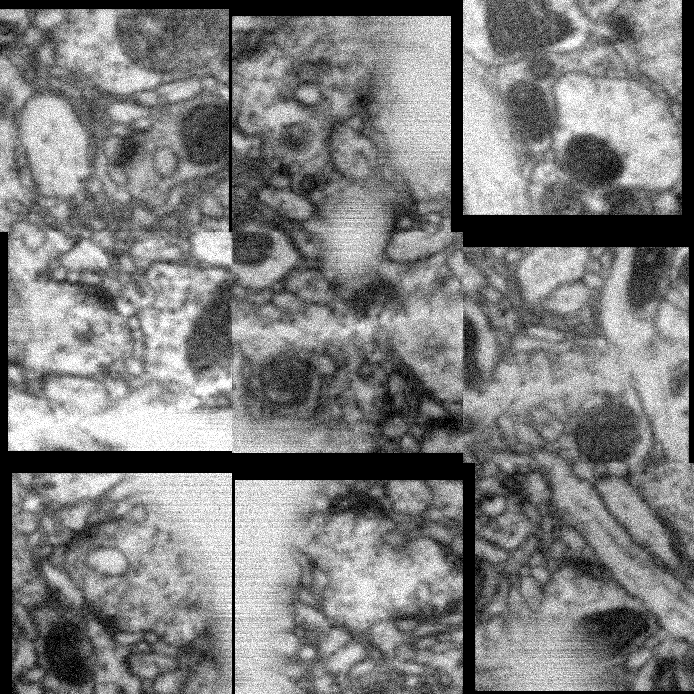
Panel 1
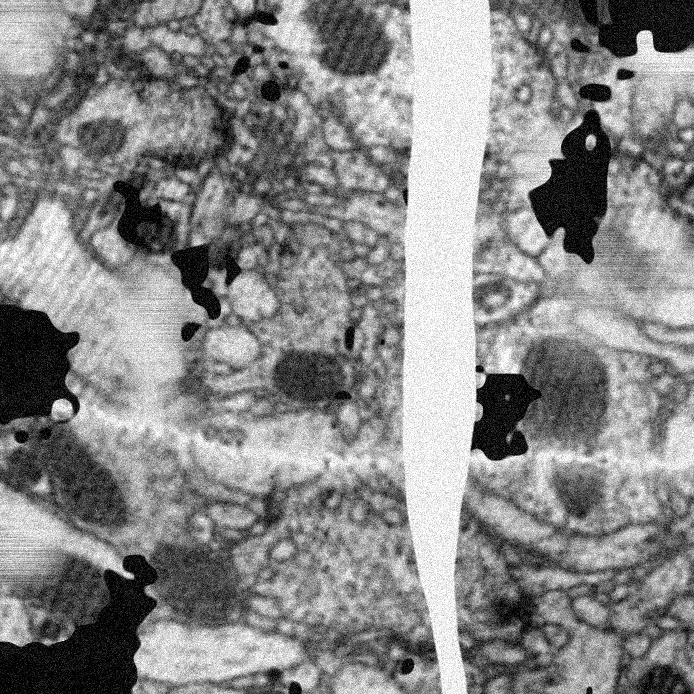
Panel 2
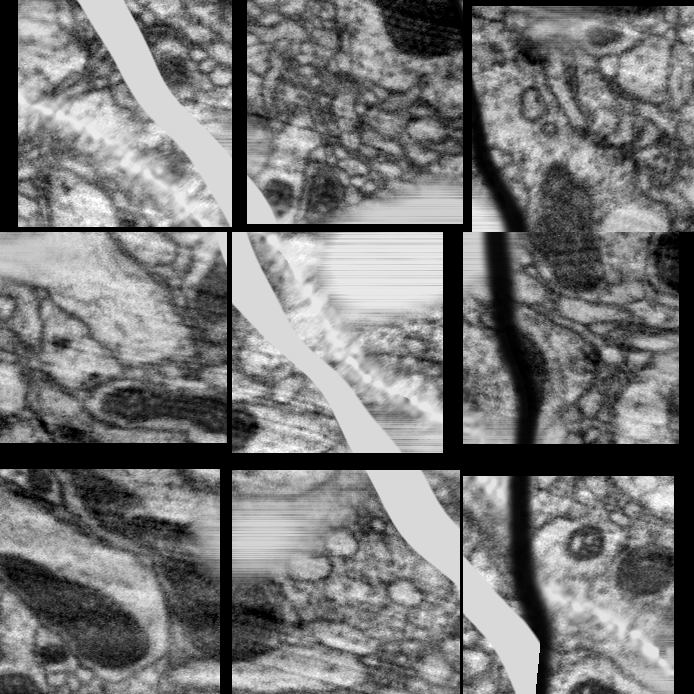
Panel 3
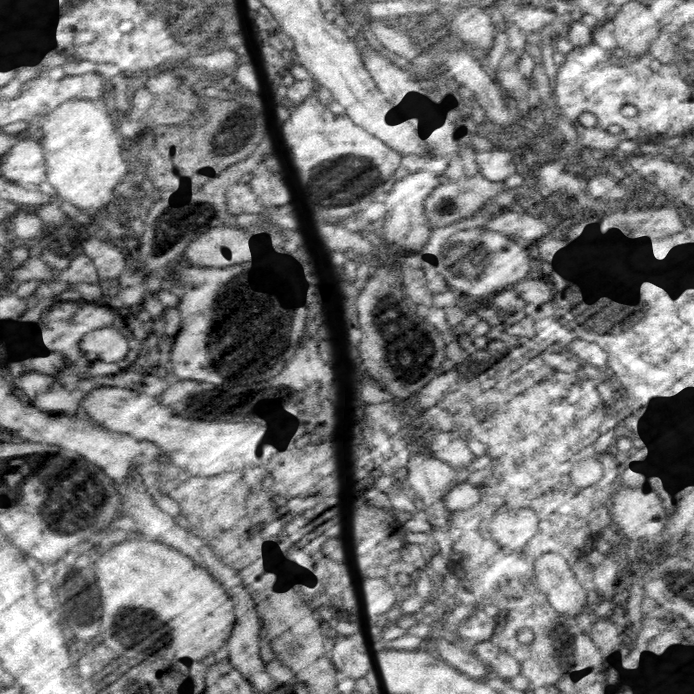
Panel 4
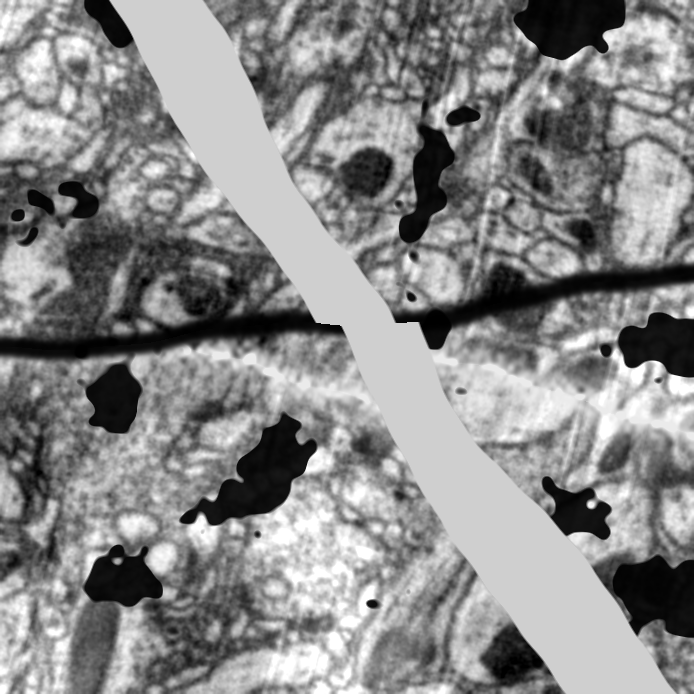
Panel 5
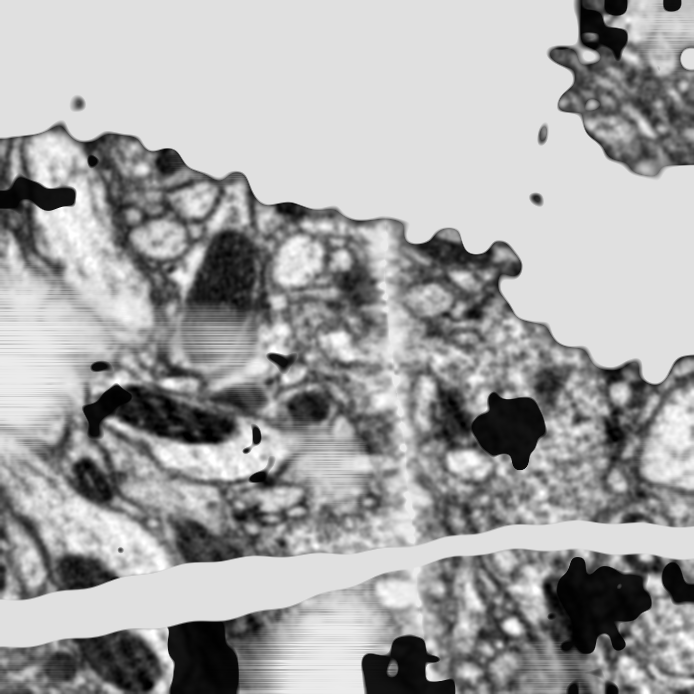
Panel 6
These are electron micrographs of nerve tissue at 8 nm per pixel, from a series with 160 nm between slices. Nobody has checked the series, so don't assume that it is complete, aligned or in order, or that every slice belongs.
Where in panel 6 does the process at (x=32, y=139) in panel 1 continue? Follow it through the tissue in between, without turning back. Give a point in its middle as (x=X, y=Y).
(x=74, y=221)

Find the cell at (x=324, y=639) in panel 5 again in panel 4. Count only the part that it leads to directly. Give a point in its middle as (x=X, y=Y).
(x=355, y=655)

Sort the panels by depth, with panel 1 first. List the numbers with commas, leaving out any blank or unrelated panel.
1, 4, 5, 6, 3, 2

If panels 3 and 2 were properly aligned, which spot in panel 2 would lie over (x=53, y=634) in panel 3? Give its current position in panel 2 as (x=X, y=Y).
(x=42, y=614)

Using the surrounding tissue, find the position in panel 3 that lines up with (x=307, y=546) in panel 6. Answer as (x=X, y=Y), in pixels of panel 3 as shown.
(x=323, y=569)

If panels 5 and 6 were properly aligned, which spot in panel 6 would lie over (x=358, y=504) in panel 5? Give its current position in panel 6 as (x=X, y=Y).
(x=300, y=499)

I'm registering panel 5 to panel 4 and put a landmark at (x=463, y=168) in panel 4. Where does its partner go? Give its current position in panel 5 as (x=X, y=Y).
(x=198, y=204)

